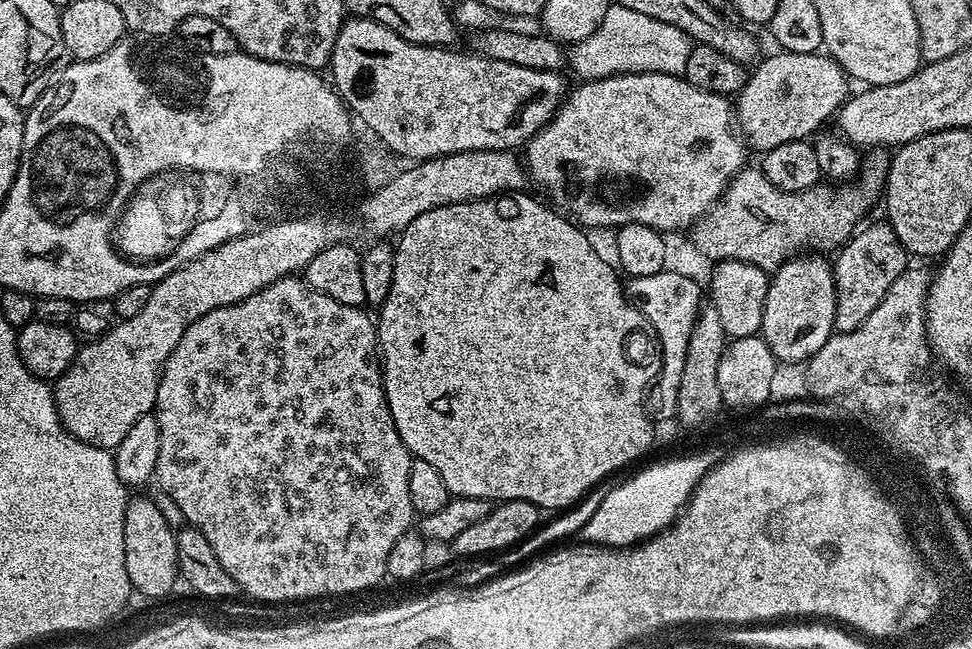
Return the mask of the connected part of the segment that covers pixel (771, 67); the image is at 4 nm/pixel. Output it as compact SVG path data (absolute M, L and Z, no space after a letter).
M776 50L773 56L764 58L751 69L746 86L734 100L734 119L739 131L747 147L757 148L760 154L782 146L782 142L815 137L825 127L823 124L839 113L850 95L848 73L827 54Z

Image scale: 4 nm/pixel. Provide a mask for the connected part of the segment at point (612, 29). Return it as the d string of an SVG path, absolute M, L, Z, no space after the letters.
M616 2L602 18L602 26L582 42L571 45L567 63L580 75L581 81L601 80L607 76L622 76L626 72L661 72L671 76L686 70L686 58L694 47L688 35L670 22L658 22L638 10L626 10Z

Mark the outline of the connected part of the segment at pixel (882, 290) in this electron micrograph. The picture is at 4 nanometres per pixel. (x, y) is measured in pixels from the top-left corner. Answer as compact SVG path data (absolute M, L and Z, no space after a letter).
M881 222L869 228L861 227L847 244L835 253L834 271L836 274L836 332L858 330L870 314L882 302L882 298L894 286L894 278L909 267L910 253L898 242L891 224Z

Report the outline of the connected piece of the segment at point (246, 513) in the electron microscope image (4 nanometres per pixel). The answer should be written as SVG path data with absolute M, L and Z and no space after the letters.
M299 275L283 276L281 280L276 280L270 286L250 294L250 298L246 298L242 302L215 308L210 310L210 314L202 314L202 318L198 318L198 322L194 322L182 334L178 346L174 346L170 358L164 364L164 371L160 374L154 409L154 415L158 422L158 434L160 435L158 438L155 483L160 483L158 485L159 491L174 498L179 509L182 510L185 521L191 527L202 530L202 534L206 534L206 542L210 542L210 550L214 550L214 558L218 558L218 562L222 562L222 570L226 570L226 574L230 574L230 578L234 578L237 589L241 593L245 592L246 595L253 596L256 600L265 600L268 604L280 604L283 600L308 600L311 596L340 596L343 592L362 594L367 588L375 588L381 583L380 579L385 579L390 549L394 547L394 542L398 542L398 538L402 538L402 534L413 527L414 513L410 502L410 466L414 457L402 442L402 438L394 426L394 418L390 414L390 406L386 402L386 394L384 393L382 364L378 359L378 328L373 317L371 320L364 311L363 307L346 306L342 302L314 290L310 287L308 281Z

